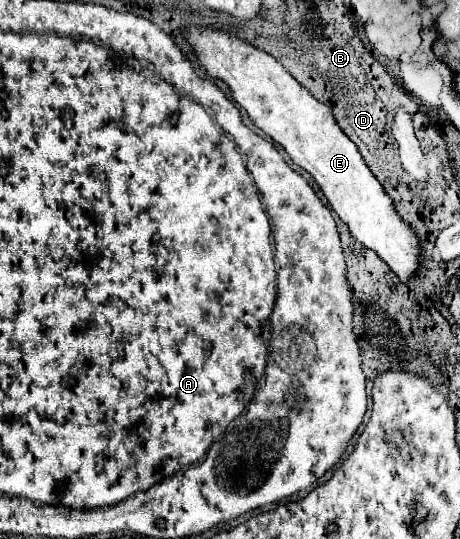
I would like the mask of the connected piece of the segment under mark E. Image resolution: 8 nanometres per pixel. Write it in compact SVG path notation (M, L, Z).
M192 26L186 28L184 36L196 50L198 62L208 74L230 86L234 100L248 112L250 120L278 142L296 166L304 168L316 180L332 210L348 224L352 236L374 250L402 282L408 282L420 266L420 242L412 228L400 220L392 198L370 172L356 144L338 128L332 110L318 102L264 50L214 28Z

